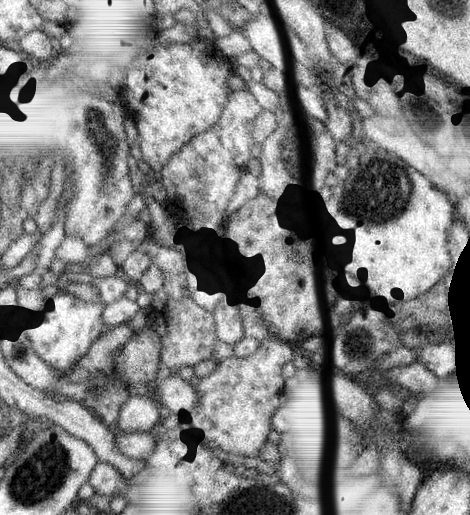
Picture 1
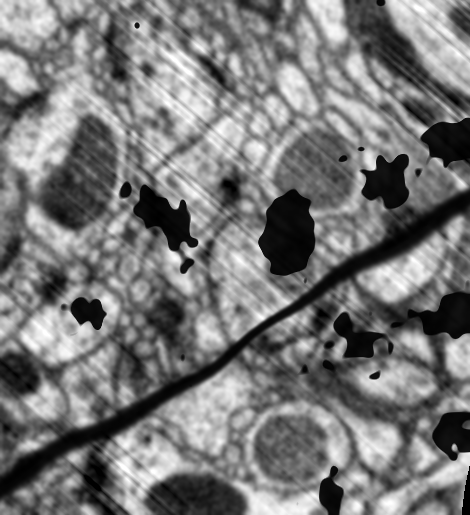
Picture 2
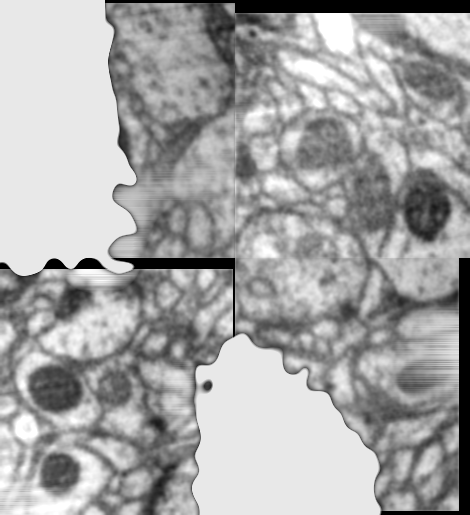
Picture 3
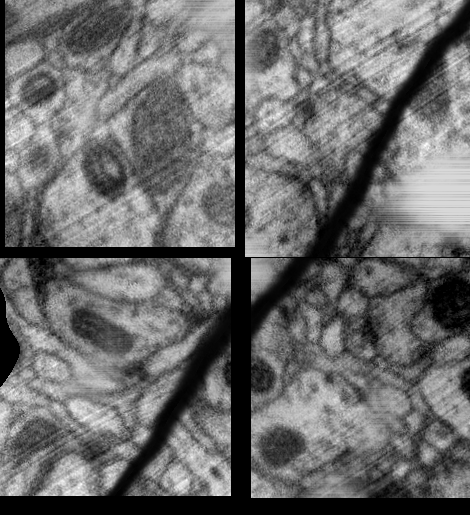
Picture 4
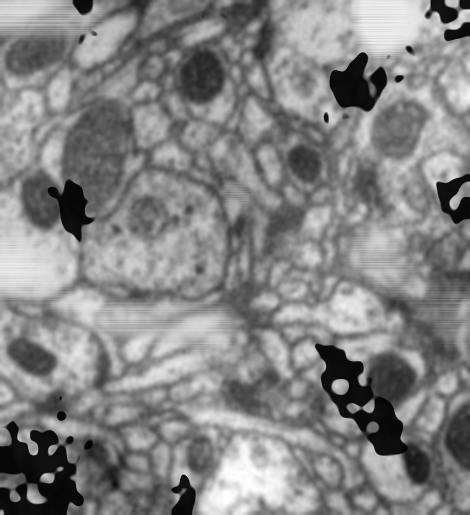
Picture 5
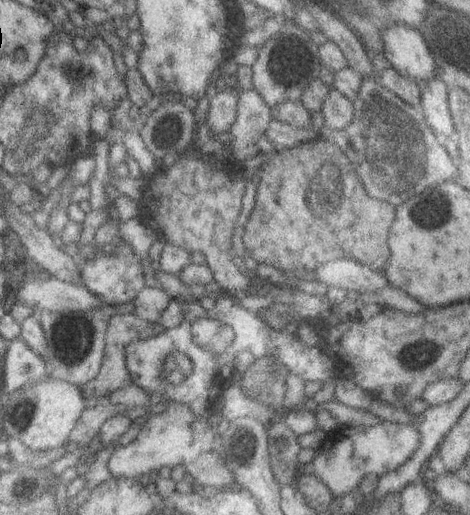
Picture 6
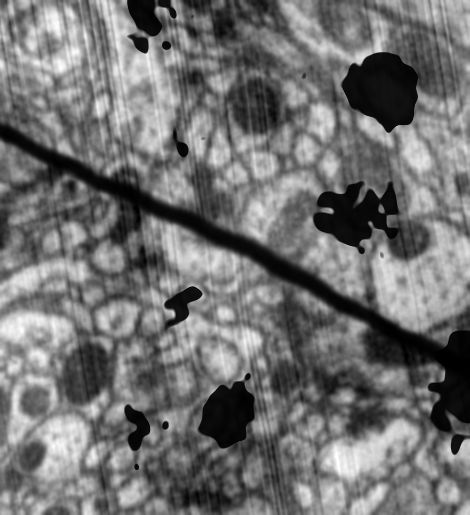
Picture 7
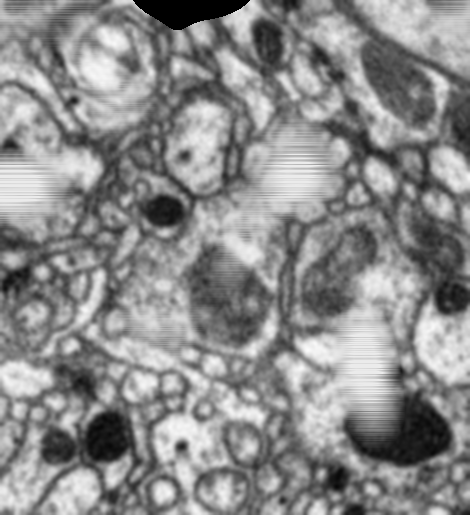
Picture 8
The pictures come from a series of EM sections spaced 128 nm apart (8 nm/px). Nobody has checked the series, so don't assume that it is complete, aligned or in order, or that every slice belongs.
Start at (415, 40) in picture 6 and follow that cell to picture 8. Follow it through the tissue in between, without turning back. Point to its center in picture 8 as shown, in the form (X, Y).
(446, 167)

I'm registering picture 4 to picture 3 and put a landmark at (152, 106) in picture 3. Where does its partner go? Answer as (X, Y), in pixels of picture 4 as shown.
(402, 70)

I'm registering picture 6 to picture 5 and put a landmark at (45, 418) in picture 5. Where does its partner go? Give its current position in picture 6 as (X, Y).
(404, 411)

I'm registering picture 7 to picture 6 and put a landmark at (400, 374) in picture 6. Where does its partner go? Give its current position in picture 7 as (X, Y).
(413, 362)

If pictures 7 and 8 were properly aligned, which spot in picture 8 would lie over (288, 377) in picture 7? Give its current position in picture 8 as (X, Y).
(303, 452)

